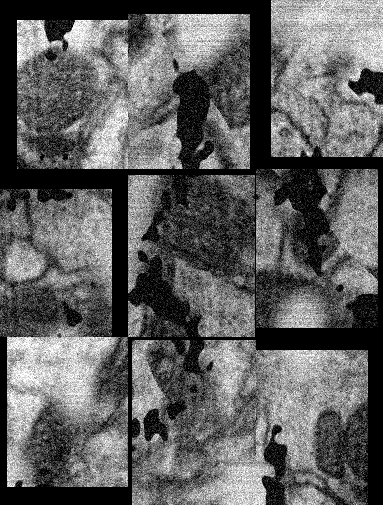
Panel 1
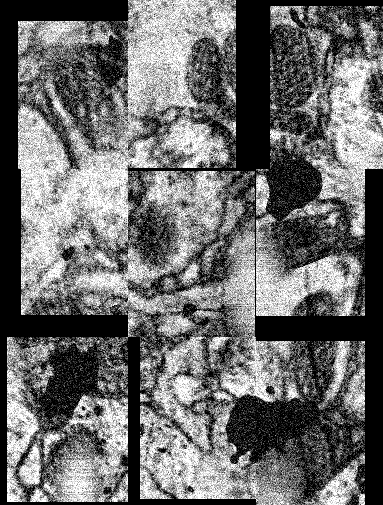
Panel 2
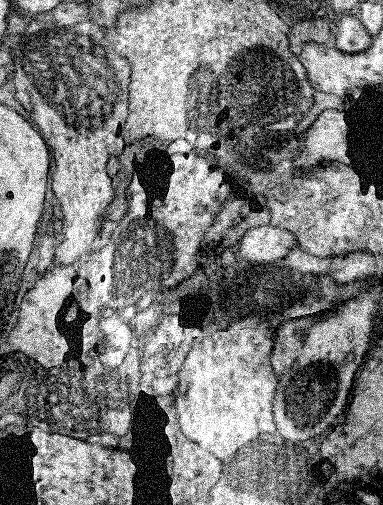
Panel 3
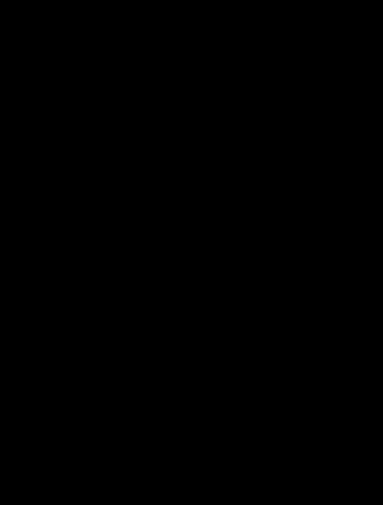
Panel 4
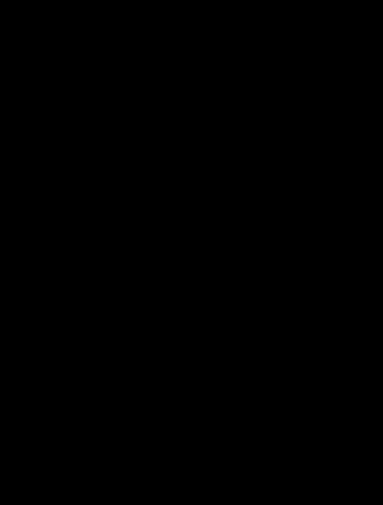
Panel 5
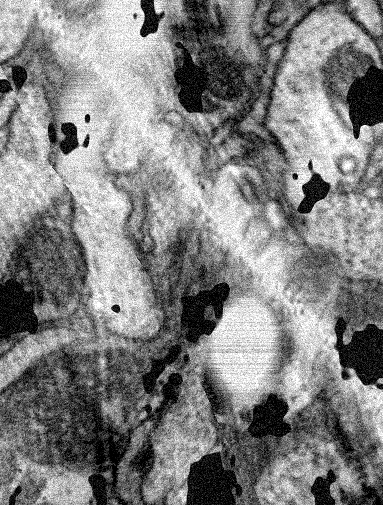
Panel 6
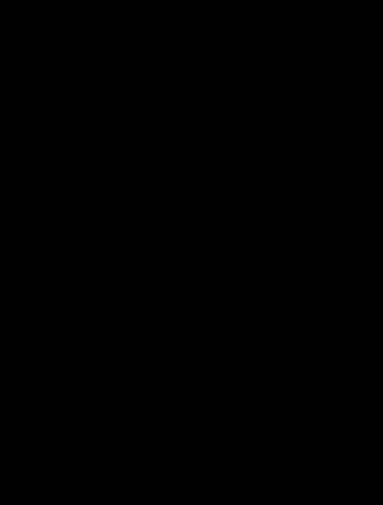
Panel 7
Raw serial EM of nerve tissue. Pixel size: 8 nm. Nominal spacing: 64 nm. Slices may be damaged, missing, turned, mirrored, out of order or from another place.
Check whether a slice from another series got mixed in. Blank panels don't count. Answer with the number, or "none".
none

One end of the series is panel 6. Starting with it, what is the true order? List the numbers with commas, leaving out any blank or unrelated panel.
6, 2, 1, 3

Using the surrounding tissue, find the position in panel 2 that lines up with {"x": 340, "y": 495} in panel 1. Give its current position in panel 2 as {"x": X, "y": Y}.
{"x": 218, "y": 118}

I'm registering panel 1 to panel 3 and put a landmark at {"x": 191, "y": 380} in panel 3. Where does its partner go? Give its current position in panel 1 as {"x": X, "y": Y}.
{"x": 353, "y": 54}

